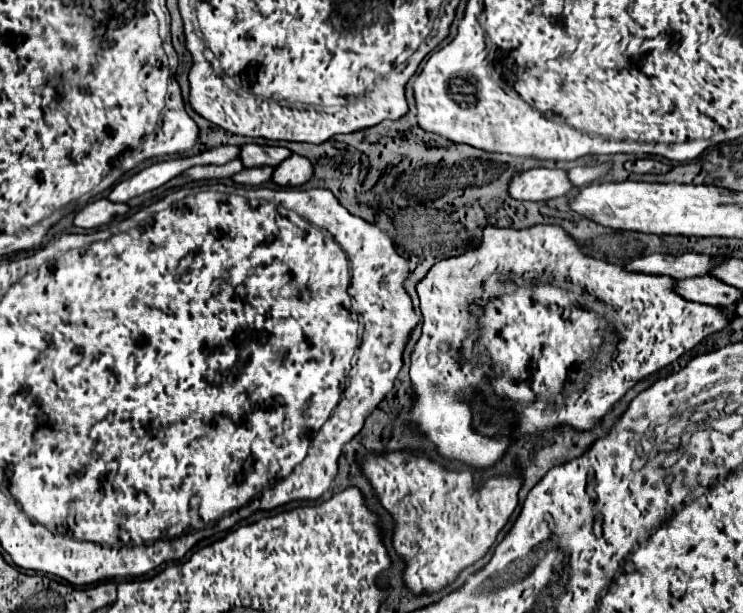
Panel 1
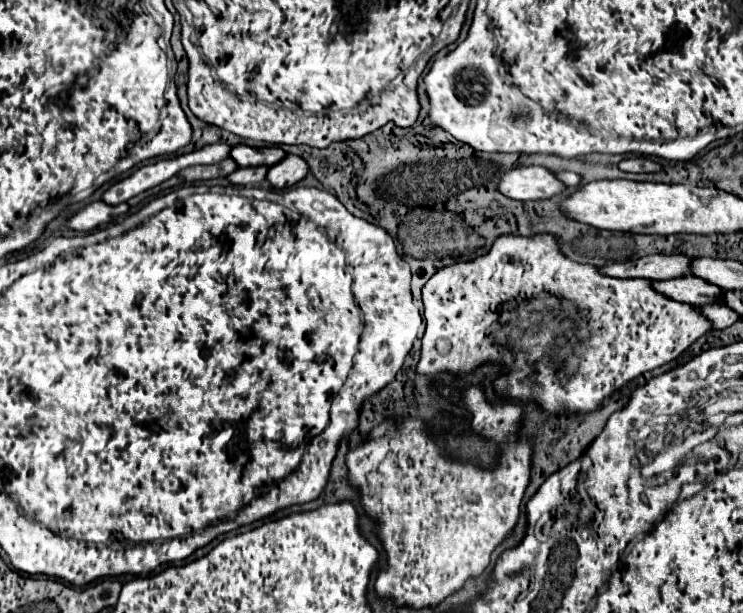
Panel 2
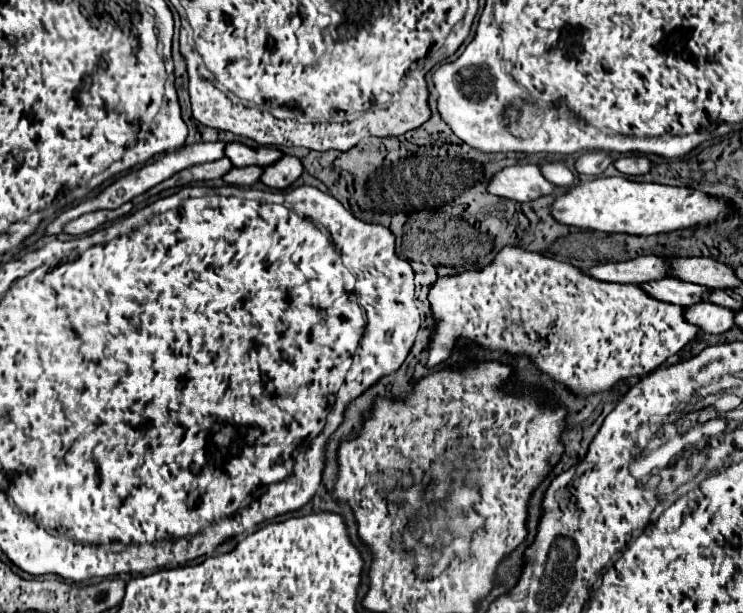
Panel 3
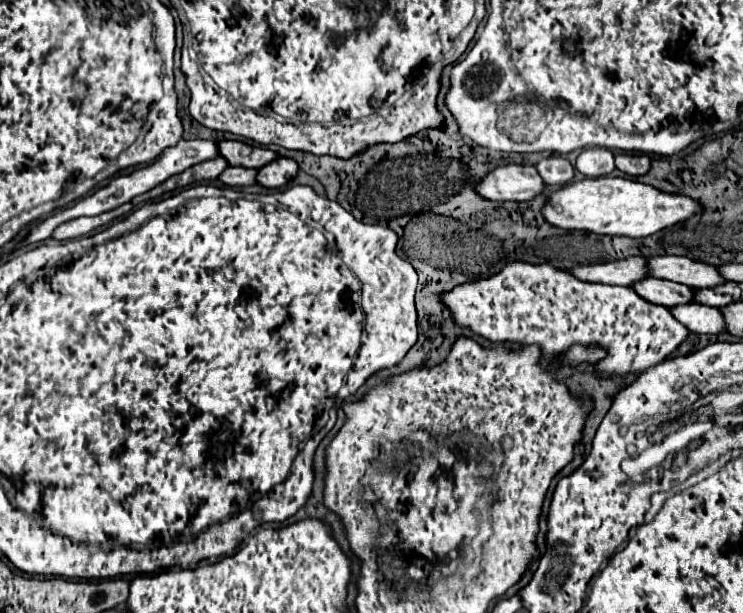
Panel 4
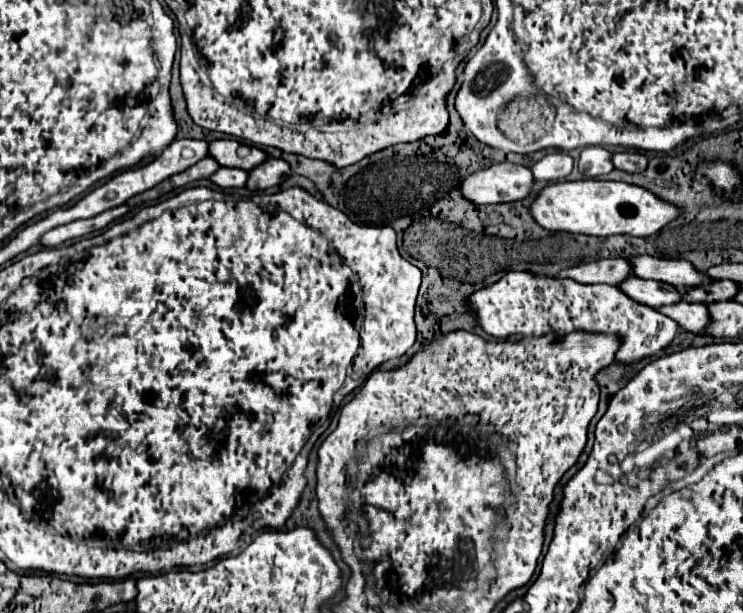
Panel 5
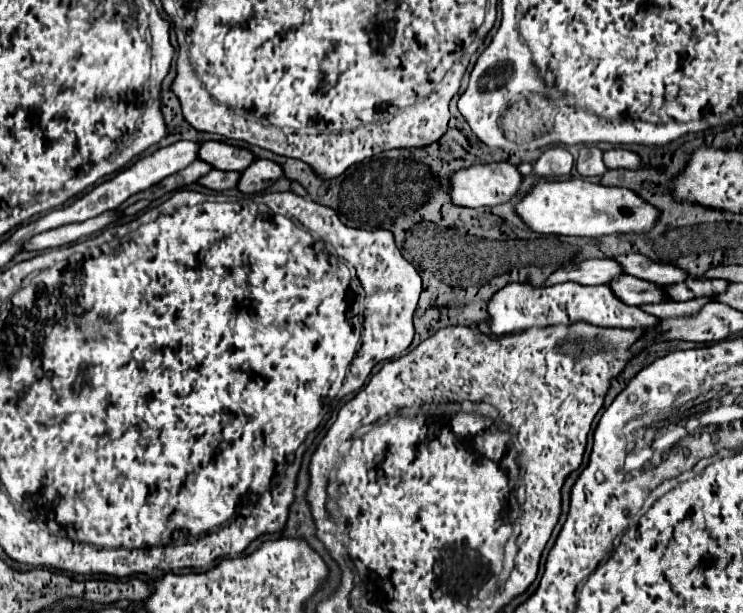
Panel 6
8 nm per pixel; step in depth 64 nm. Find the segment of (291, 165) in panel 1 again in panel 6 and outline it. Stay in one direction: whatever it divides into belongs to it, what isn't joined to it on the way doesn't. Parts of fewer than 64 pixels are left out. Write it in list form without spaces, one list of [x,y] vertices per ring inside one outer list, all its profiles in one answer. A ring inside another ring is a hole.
[[[254,160],[238,180],[238,190],[242,194],[258,194],[282,178],[282,168],[270,160]]]

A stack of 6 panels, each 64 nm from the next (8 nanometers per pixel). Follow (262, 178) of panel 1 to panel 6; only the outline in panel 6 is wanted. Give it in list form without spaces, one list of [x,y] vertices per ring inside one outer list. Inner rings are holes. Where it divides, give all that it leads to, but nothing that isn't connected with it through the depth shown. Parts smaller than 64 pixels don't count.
[[[210,170],[206,176],[202,176],[202,180],[198,180],[200,186],[208,188],[208,190],[230,190],[236,188],[238,184],[238,172],[222,172],[222,170]]]

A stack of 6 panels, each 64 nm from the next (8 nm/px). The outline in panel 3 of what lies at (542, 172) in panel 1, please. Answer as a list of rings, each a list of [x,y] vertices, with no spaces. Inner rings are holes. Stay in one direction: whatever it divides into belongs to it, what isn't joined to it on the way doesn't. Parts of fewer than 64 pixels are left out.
[[[516,164],[494,174],[494,180],[490,180],[486,190],[500,198],[530,202],[540,196],[552,194],[554,186],[542,176],[536,164]]]

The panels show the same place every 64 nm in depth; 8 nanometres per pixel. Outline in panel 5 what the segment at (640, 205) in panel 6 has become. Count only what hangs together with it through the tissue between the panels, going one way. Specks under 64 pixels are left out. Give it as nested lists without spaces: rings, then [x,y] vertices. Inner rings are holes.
[[[602,180],[550,184],[536,196],[536,200],[530,206],[530,212],[540,228],[546,228],[550,232],[570,232],[588,236],[650,236],[678,216],[678,208],[652,196],[640,186]]]

